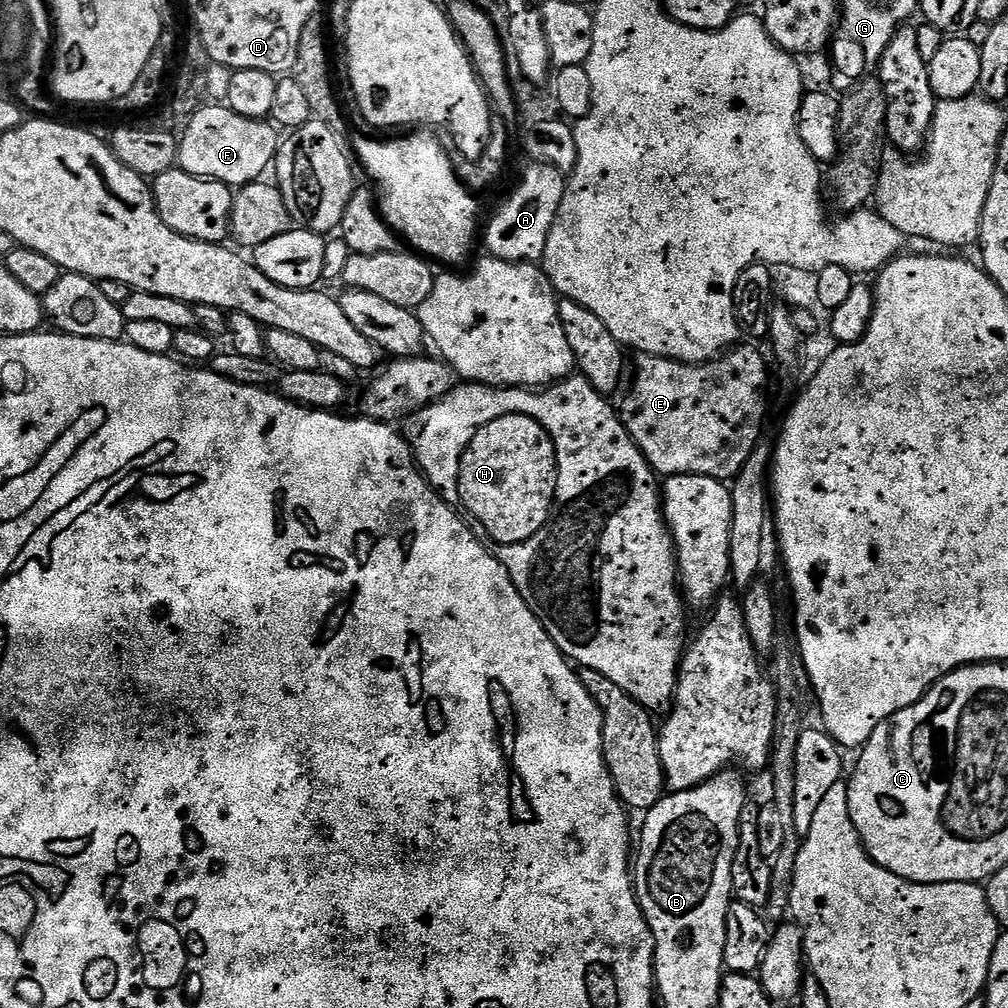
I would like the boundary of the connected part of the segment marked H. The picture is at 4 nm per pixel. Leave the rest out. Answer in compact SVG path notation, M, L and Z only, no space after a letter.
M503 415L502 418L495 419L494 422L487 423L486 426L479 428L477 434L471 439L470 446L463 452L459 460L459 498L461 507L466 508L467 512L483 528L485 535L495 544L517 545L524 542L534 534L543 531L547 527L547 520L552 508L554 509L557 490L557 458L556 447L553 444L552 436L538 421L526 415Z

